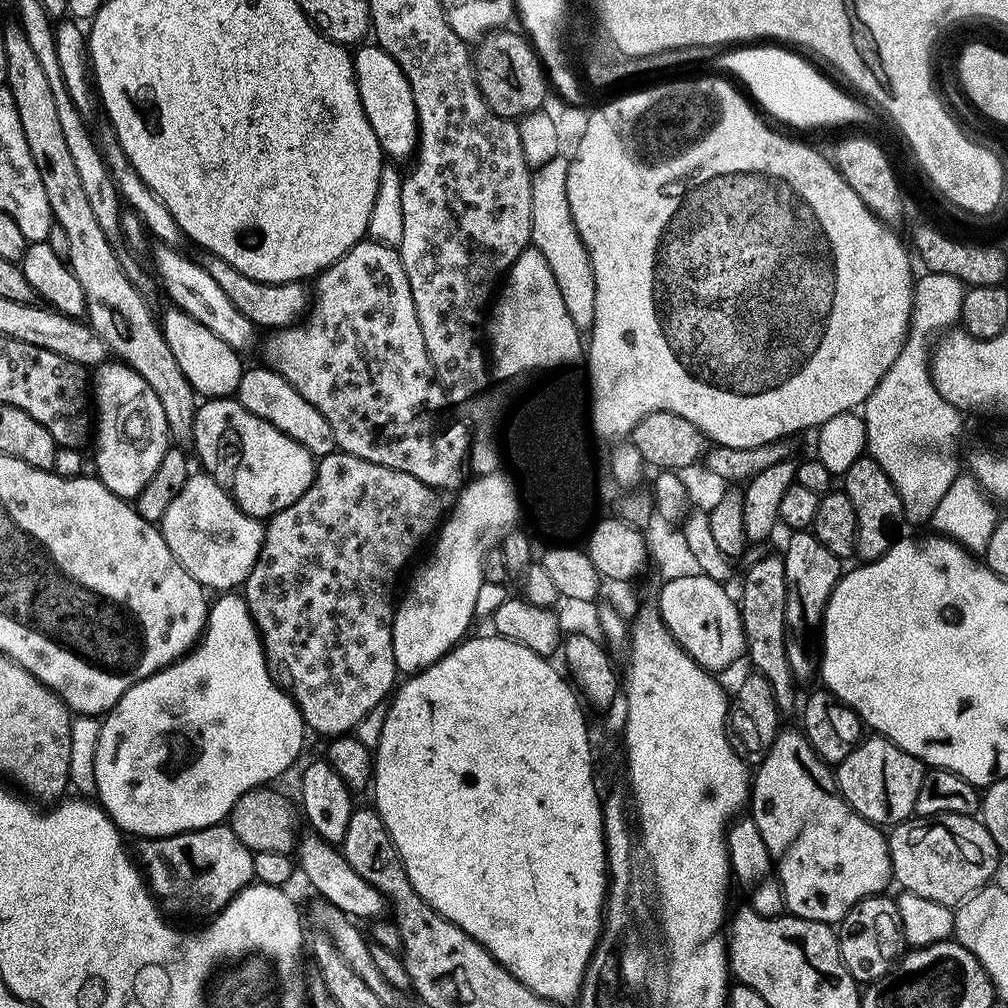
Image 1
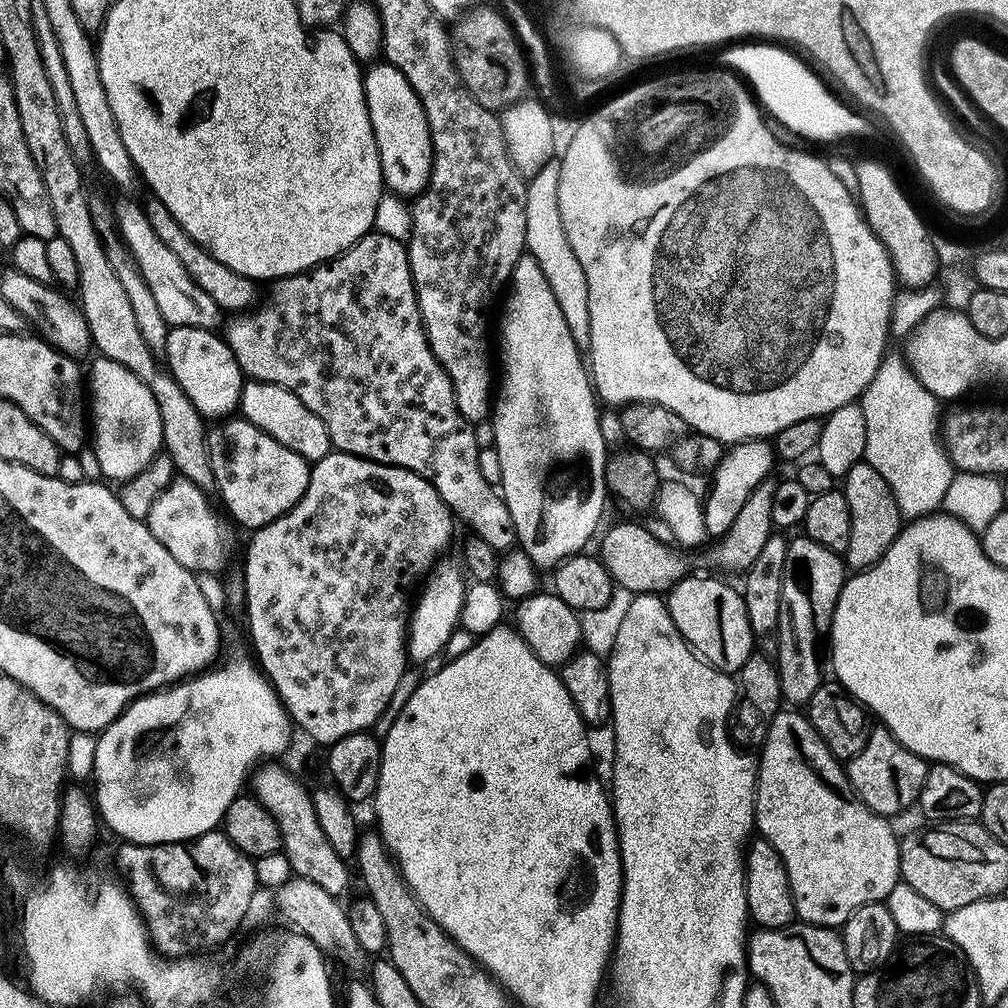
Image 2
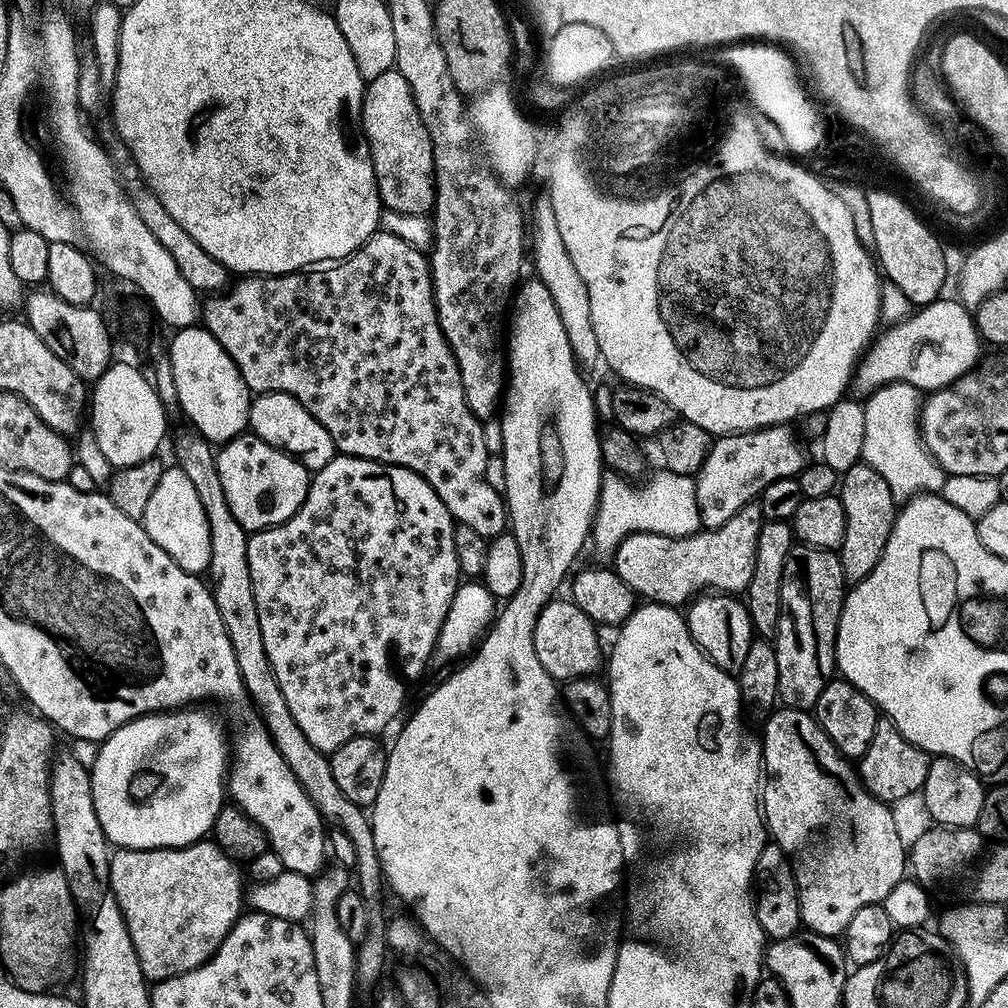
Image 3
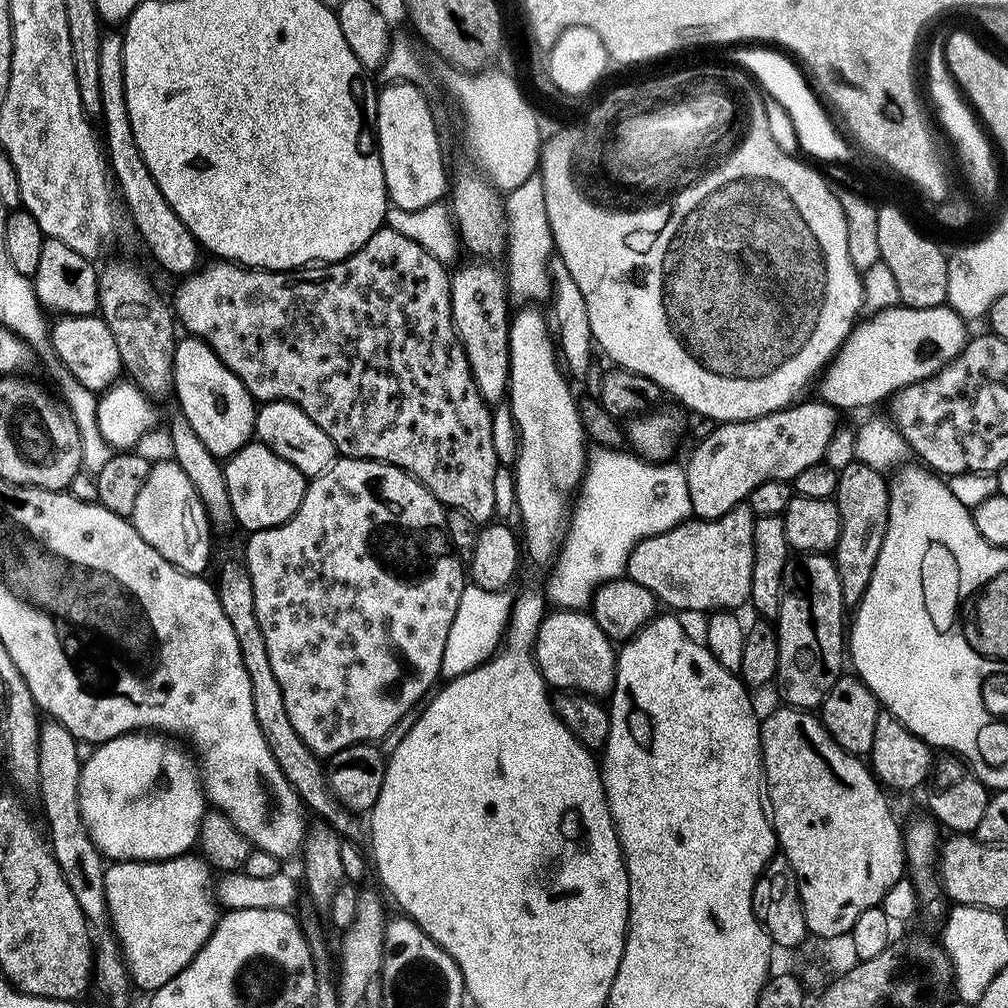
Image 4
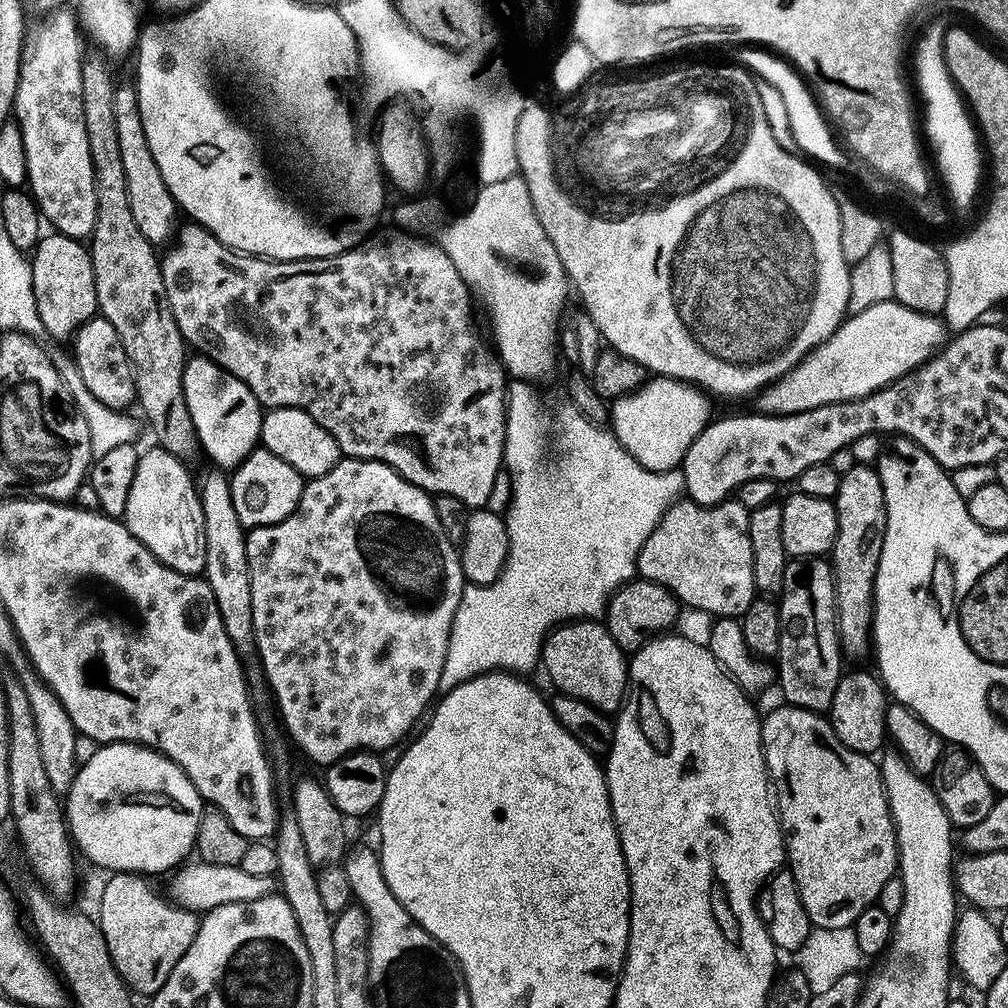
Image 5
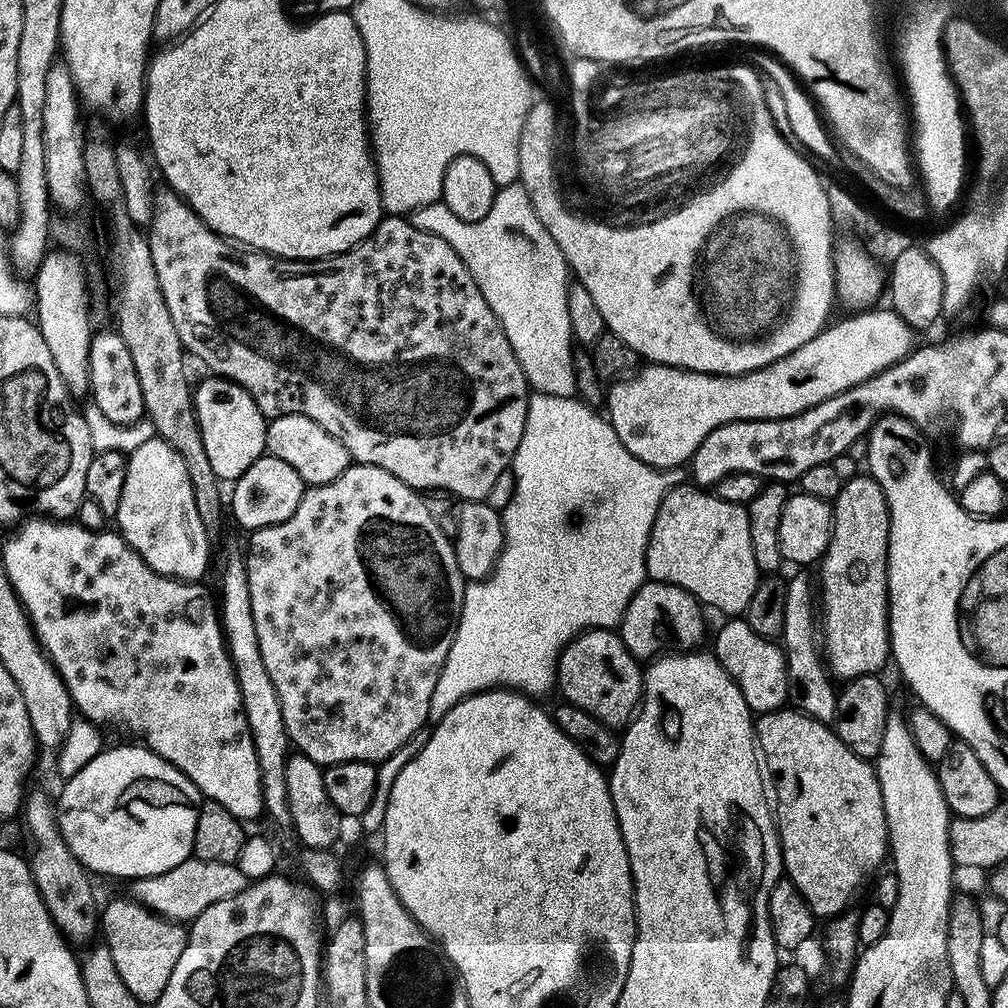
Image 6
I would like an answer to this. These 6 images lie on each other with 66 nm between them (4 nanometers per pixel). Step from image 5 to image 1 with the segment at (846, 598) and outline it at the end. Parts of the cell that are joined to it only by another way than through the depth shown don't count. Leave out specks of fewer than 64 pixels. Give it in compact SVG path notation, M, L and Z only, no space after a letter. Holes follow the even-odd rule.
M864 454L842 475L842 490L854 502L854 514L858 514L858 534L856 535L856 556L861 561L871 562L880 559L896 543L900 524L904 520L902 498L890 482L886 470L878 466L871 456Z

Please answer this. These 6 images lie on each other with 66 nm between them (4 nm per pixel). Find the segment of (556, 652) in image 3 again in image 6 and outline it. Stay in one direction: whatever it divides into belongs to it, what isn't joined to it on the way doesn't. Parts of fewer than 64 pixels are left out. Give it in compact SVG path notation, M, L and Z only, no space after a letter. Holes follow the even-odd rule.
M590 628L575 636L565 646L556 662L556 683L569 704L594 714L598 722L620 730L632 719L644 690L641 661L626 650L619 631L611 628Z

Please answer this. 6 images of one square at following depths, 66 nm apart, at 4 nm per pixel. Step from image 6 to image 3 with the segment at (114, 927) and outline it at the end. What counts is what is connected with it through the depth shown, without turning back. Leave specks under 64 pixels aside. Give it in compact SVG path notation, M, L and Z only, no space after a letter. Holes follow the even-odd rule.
M208 838L184 848L116 848L108 869L114 898L122 910L130 942L134 942L134 954L138 954L138 966L149 982L169 980L207 964L240 919L240 907L246 904L246 876L241 865Z

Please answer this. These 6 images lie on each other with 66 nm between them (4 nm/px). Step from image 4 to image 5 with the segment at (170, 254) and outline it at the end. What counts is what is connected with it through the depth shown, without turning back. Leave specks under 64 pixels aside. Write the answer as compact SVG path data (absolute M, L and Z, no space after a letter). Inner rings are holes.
M117 87L112 105L116 115L118 155L122 158L126 198L129 200L129 210L133 215L134 223L141 231L142 237L148 239L153 246L160 246L164 243L167 245L178 228L178 223L176 224L178 209L170 190L166 190L166 184L162 182L162 176L158 174L158 166L154 166L154 160L146 146L133 89Z

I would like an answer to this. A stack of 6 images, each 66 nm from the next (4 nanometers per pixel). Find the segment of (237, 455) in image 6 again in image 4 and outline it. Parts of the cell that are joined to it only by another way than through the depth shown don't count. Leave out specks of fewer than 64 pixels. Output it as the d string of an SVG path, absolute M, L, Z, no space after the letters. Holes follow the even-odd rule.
M188 334L177 339L176 349L173 356L173 382L174 399L180 403L184 411L187 427L192 434L205 444L206 450L214 457L227 458L239 450L243 444L253 439L256 431L256 409L257 401L252 399L246 386L232 373L228 367L214 354L214 350L205 340L198 340L195 336Z

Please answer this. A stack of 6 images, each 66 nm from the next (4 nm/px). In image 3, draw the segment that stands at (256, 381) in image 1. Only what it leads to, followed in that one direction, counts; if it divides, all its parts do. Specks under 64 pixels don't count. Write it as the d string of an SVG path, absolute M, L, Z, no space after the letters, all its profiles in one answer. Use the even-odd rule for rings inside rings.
M261 392L248 405L248 428L251 435L262 438L270 446L293 456L309 473L316 473L337 456L336 443L330 434L326 434L326 426L302 406L290 394L281 392Z

